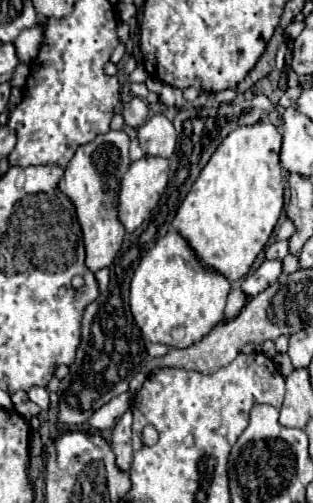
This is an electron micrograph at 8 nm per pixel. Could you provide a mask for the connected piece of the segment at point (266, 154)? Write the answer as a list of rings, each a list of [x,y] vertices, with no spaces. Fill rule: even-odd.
[[[262,120],[254,126],[236,128],[226,136],[226,140],[216,148],[214,156],[206,164],[206,168],[200,172],[198,180],[194,182],[192,190],[180,204],[176,218],[172,222],[172,228],[188,242],[188,246],[194,250],[196,258],[202,262],[204,268],[210,268],[222,276],[226,276],[230,282],[242,280],[256,256],[266,246],[284,206],[284,177],[280,166],[280,144],[282,136],[274,124],[268,120]]]

